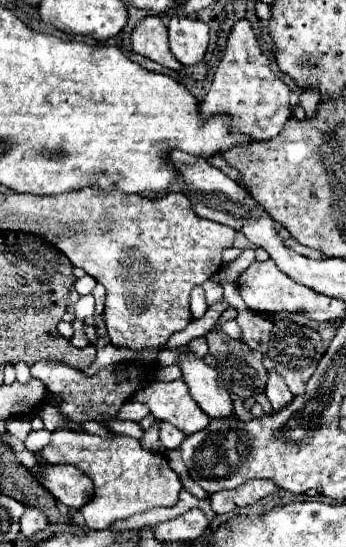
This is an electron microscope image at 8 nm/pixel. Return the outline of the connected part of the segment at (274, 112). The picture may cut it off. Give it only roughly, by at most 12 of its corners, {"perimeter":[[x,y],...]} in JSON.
{"perimeter":[[246,19],[236,21],[200,117],[276,137],[290,91]]}

